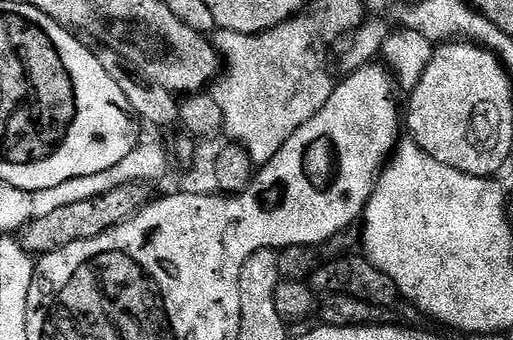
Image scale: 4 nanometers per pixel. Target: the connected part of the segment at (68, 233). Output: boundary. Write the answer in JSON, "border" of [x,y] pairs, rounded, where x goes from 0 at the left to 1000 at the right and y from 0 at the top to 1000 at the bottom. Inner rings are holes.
{"border":[[[255,538],[230,544],[230,556],[214,556],[199,579],[175,579],[175,591],[150,591],[144,603],[127,603],[96,632],[72,638],[58,650],[35,685],[35,712],[53,750],[76,756],[96,750],[113,732],[129,732],[129,721],[144,721],[144,709],[175,709],[175,697],[191,697],[246,647],[257,641],[288,606],[298,582],[298,553],[287,538]]]}

